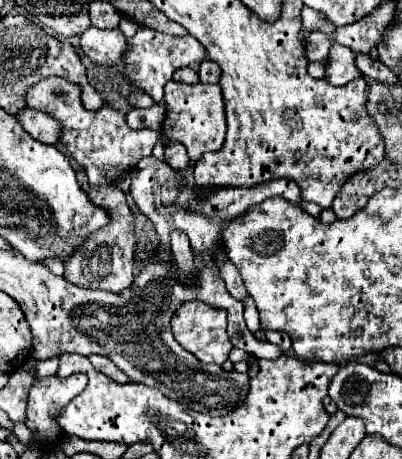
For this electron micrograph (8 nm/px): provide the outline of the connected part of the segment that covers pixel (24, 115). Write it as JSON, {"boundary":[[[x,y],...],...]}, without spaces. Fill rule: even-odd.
{"boundary":[[[22,108],[16,114],[20,126],[36,140],[44,144],[56,144],[60,138],[60,126],[54,118],[50,118],[44,112],[38,112],[34,108]]]}

